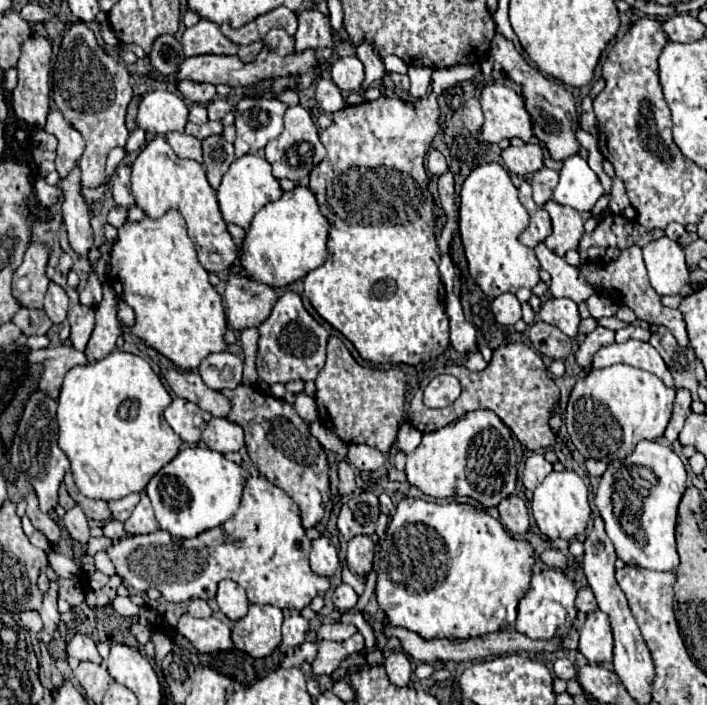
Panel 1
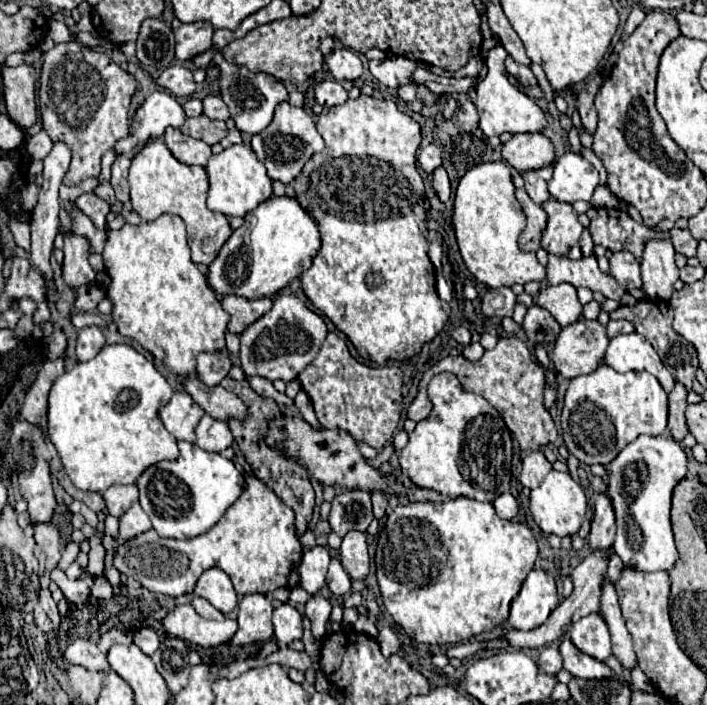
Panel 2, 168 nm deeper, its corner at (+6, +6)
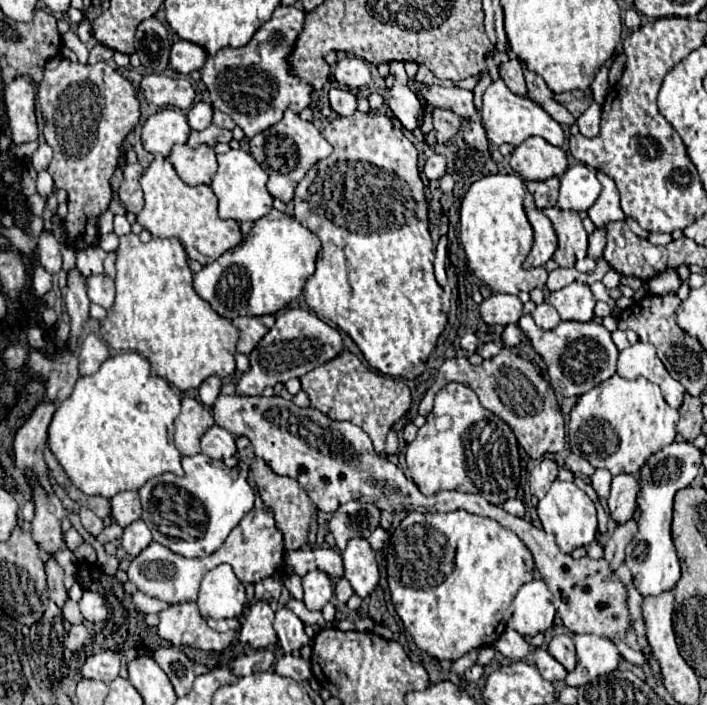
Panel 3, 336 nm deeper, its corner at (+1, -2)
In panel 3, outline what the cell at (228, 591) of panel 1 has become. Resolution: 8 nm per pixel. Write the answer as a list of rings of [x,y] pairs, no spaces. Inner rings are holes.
[[[229,564],[215,566],[201,582],[197,606],[203,618],[239,618],[245,606],[245,586]]]

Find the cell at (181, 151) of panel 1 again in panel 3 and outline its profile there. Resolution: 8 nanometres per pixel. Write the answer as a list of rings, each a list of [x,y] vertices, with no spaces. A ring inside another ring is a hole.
[[[187,144],[173,146],[169,162],[177,170],[179,178],[189,186],[211,184],[211,178],[217,172],[217,160],[211,146],[199,148],[189,148]]]

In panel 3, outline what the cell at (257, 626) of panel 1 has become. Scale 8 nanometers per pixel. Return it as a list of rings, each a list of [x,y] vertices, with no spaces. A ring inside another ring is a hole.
[[[259,600],[249,608],[249,614],[241,626],[239,640],[241,644],[249,644],[251,648],[275,646],[277,634],[273,630],[273,610],[265,600]]]

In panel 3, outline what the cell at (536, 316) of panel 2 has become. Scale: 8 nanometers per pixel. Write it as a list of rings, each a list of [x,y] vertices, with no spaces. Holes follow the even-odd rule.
[[[547,302],[539,304],[531,316],[533,316],[535,324],[537,324],[539,328],[545,328],[545,330],[555,328],[555,326],[559,324],[559,320],[561,320],[559,314],[557,314],[557,310],[555,310],[551,304],[547,304]]]

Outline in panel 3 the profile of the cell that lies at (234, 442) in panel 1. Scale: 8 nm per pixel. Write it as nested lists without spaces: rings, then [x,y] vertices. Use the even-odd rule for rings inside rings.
[[[211,426],[201,438],[201,450],[213,460],[225,460],[235,454],[235,438],[221,426]]]

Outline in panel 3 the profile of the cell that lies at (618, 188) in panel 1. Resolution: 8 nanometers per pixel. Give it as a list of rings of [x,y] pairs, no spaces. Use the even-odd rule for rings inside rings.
[[[523,66],[523,70],[525,70],[527,96],[529,96],[533,102],[537,102],[537,104],[539,104],[553,120],[557,120],[559,124],[571,126],[571,124],[576,123],[576,119],[571,116],[571,112],[553,98],[553,92],[551,92],[549,86],[545,84],[545,80],[543,80],[541,76],[529,72],[525,66]]]

